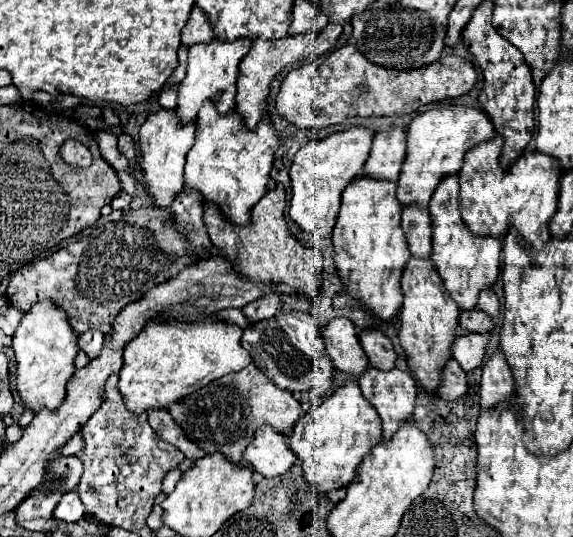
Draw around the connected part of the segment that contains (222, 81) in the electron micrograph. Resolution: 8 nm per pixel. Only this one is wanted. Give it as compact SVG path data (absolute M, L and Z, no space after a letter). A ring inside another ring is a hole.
M236 39L236 43L220 43L212 41L208 47L190 47L188 49L188 69L186 77L182 79L178 87L178 99L176 99L176 117L180 125L194 123L198 119L198 111L204 105L204 101L212 99L216 105L216 111L220 115L226 115L234 107L234 97L236 97L236 77L238 77L238 65L242 57L250 51L250 41L248 39ZM214 93L222 93L216 97Z

